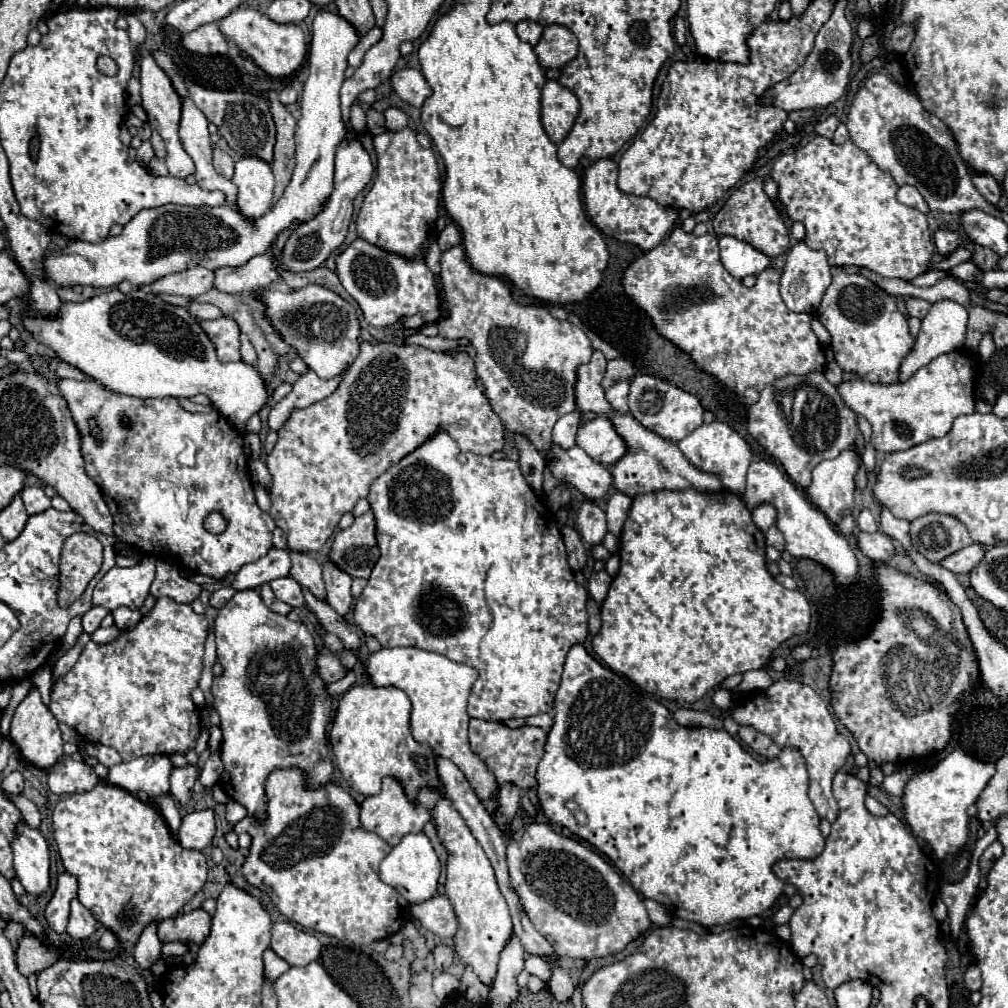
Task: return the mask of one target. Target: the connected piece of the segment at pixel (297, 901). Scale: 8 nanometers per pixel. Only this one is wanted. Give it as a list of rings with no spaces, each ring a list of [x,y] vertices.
[[[274,770],[266,782],[268,820],[256,822],[244,818],[234,830],[248,830],[252,846],[242,866],[246,880],[266,890],[278,910],[292,922],[306,930],[322,932],[338,940],[352,940],[354,944],[372,944],[380,938],[390,938],[410,920],[410,904],[394,888],[380,882],[378,866],[390,852],[390,846],[376,834],[360,828],[358,802],[336,784],[326,784],[318,790],[304,788],[304,774],[300,770]]]

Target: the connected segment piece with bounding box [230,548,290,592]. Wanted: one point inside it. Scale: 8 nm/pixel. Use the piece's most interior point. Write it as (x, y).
(276, 563)

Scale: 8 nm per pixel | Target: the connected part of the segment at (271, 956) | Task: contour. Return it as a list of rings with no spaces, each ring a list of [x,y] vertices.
[[[266,950],[266,954],[264,954],[264,978],[266,978],[266,980],[274,982],[274,980],[276,980],[278,976],[282,976],[288,968],[290,968],[290,966],[288,966],[282,958],[278,958],[272,950]]]

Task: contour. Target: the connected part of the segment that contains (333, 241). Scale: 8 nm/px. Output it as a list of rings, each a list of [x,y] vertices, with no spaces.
[[[344,140],[336,154],[334,192],[330,196],[330,202],[328,202],[326,210],[322,214],[318,214],[318,218],[312,218],[310,222],[298,226],[298,230],[292,232],[292,236],[288,238],[288,242],[284,244],[284,250],[282,250],[282,262],[280,262],[282,270],[310,272],[324,264],[324,260],[330,256],[330,252],[344,242],[348,222],[352,216],[352,202],[362,192],[362,188],[372,180],[372,174],[374,174],[374,166],[372,166],[368,152],[362,148],[362,144],[358,140],[352,140],[352,142]]]

